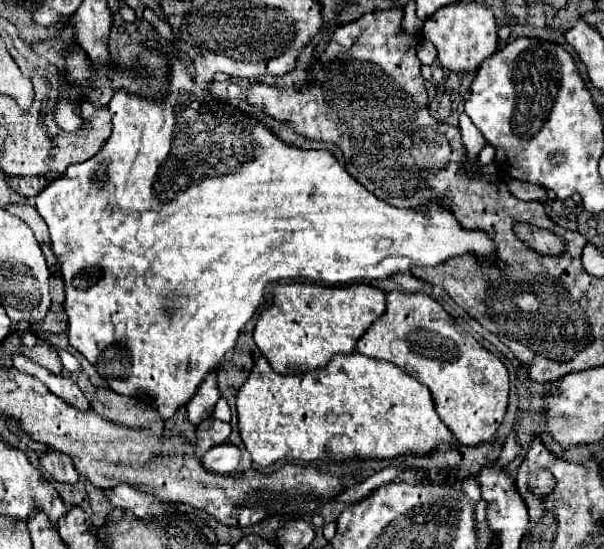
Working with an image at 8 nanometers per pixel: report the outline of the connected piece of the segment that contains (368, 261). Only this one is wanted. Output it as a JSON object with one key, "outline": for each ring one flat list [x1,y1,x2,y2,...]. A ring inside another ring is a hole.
{"outline":[[145,40,143,46,145,46,145,48,153,48,153,50,157,50,159,54,165,54,165,56,169,58,169,92,167,92,167,98,165,98,165,100,149,102,149,100,145,100,145,98,141,98,139,94,131,94,131,92,125,92,125,90,117,90,117,94,115,94,115,96,111,98,111,102,109,102,109,110,111,110,111,114,113,114,113,132,111,132,111,136,107,138,107,142,101,146,101,150,99,150,93,158,89,158,87,162,69,166,63,176,59,176,57,180,53,180,45,190,41,190,41,192,35,196,35,206,37,206,39,214,41,214,41,218,43,218,43,220,47,222,47,226,49,226,51,248,55,250,57,262,59,262,59,266,61,266,61,276,63,276,63,282,65,282,65,304,63,304,63,310,65,310,65,314,69,316,69,330,67,330,67,334,69,334,69,344,71,344,77,352,81,352,81,354,97,368,99,376,109,384,109,388,111,388,113,392,123,394,123,396,133,396,133,398,139,401,141,400,144,403,146,400,150,402,150,406,159,412,159,416,161,416,163,420,169,420,181,406,185,406,185,404,195,396,195,392,197,392,197,388,201,386,203,378,207,378,207,374,211,374,211,372,217,372,217,368,219,368,219,364,223,362,227,350,231,350,231,348,235,346,235,340,237,340,237,336,239,336,239,330,241,330,241,328,247,324,247,320,255,314,257,306,265,302,263,292,265,292,265,286,271,284,271,282,291,280,291,278,293,278,293,280,295,280,295,278,305,278,305,280,313,280,313,282,319,282,319,280,321,280,321,282,327,282,327,284,353,282,353,280,361,280,361,278,367,278,367,280,385,280,385,278,393,278,393,276,399,274,399,272,409,272,413,266,439,266,439,264,443,264,445,260,455,258,455,256,463,256,463,254,473,254,481,264,485,264,485,262,497,262,497,260,499,260,497,250,495,250,495,244,491,242,491,238,489,238,487,232,463,228,463,226,459,224,459,220,455,218,455,214,451,214,449,210,443,210,441,204,437,204,437,202,427,202,427,206,421,208,421,210,407,210,407,208,389,206,387,202,383,202,383,200,379,200,377,196,373,196,373,194,371,194,365,186,361,186,355,178,351,178,351,176,347,174,347,170,339,164,339,160,337,160,329,150,303,150,303,148,297,148,297,146,293,146,293,144,283,142,283,140,279,138,279,134,275,134,269,126,265,126,265,124,263,124,261,120,257,120,255,116,249,116,249,114,245,114,245,112,233,108,231,104,223,102,221,98,213,96,209,90,199,88,199,86,195,84,193,76,189,74,187,66,185,66,177,56,169,54,157,40]]}

